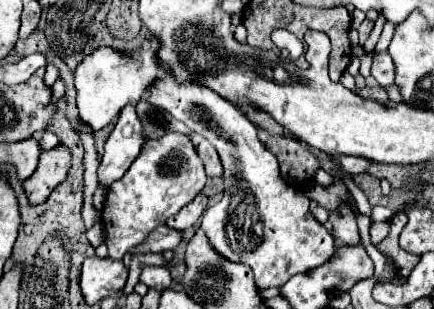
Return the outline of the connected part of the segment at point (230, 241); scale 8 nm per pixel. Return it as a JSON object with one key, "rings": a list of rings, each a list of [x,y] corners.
{"rings":[[[167,75],[165,81],[157,81],[153,87],[149,87],[149,103],[155,107],[161,107],[169,111],[175,119],[185,123],[189,131],[209,139],[213,147],[217,149],[221,163],[223,163],[223,183],[225,183],[225,195],[223,199],[209,207],[201,217],[201,229],[205,231],[211,247],[225,259],[231,259],[231,263],[243,263],[249,265],[257,289],[267,287],[281,287],[285,281],[289,281],[297,273],[307,273],[325,261],[329,261],[335,253],[333,237],[331,233],[317,223],[317,219],[309,213],[309,199],[295,187],[289,187],[281,175],[279,175],[279,163],[271,151],[259,141],[255,125],[229,101],[219,97],[215,91],[197,85],[197,83],[175,83],[171,75]]]}

